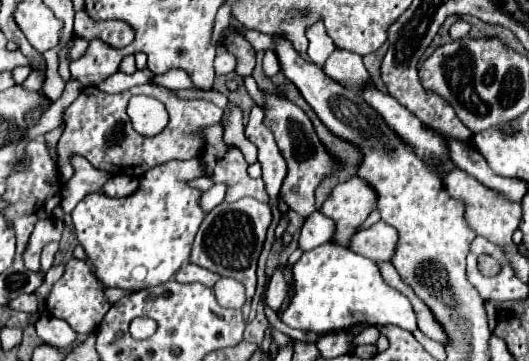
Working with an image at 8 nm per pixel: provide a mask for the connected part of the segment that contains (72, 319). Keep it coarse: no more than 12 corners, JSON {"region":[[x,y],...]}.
{"region":[[71,258],[45,306],[79,336],[111,304],[85,260]]}

